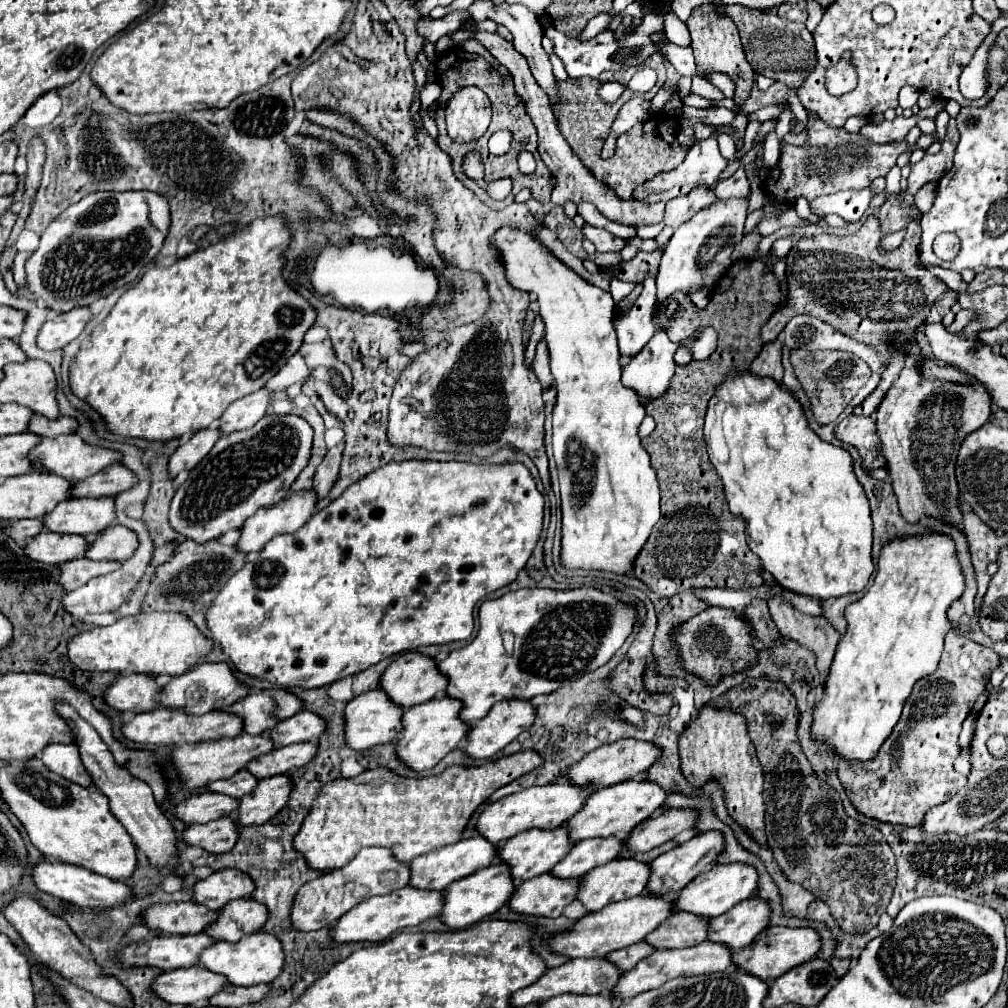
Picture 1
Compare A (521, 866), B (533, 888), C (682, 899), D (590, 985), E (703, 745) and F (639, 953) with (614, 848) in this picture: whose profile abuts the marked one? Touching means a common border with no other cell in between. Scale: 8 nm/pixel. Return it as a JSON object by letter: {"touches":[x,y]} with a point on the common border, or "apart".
{"A":{"touches":[561,858]},"B":{"touches":[560,878]},"C":"apart","D":"apart","E":"apart","F":"apart"}

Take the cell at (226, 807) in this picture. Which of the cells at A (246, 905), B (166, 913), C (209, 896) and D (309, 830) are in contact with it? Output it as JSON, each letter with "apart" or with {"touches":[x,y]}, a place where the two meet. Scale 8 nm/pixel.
{"A":"apart","B":"apart","C":"apart","D":"apart"}

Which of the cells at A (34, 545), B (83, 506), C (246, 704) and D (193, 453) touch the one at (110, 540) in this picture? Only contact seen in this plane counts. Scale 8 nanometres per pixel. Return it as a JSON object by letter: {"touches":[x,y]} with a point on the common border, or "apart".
{"A":{"touches":[87,547]},"B":{"touches":[101,531]},"C":"apart","D":"apart"}

